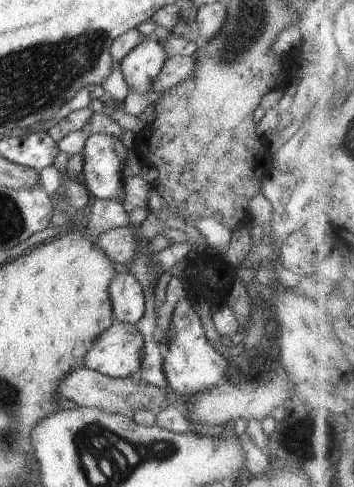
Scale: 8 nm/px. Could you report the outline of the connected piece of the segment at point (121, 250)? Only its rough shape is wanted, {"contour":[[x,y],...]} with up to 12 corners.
{"contour":[[129,226],[101,232],[96,246],[112,262],[125,264],[136,254]]}

